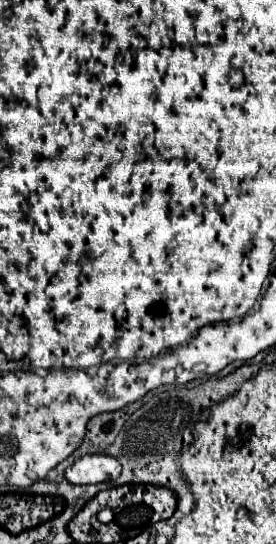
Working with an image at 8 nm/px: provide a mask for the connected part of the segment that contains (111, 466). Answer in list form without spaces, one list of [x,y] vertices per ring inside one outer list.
[[[86,455],[70,465],[64,475],[72,485],[88,485],[88,483],[102,483],[114,481],[120,475],[120,463],[108,455]]]

